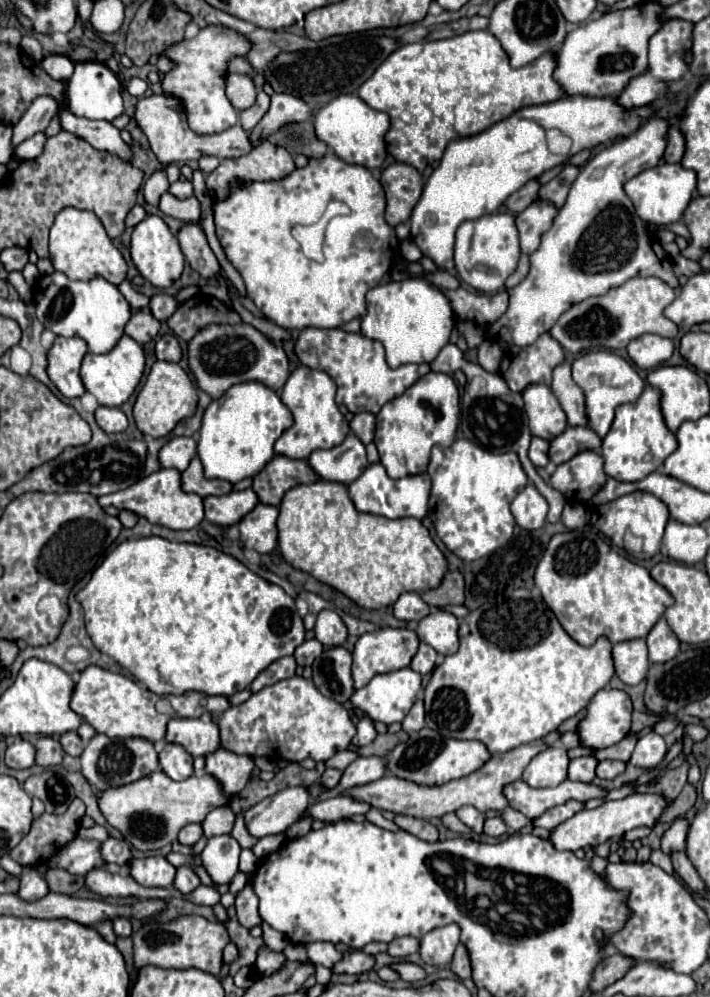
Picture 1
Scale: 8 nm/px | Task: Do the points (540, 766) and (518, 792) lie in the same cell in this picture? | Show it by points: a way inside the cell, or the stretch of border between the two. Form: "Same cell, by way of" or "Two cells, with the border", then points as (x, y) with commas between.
Two cells, with the border (522, 778), (530, 787), (535, 788), (557, 787), (568, 778)

